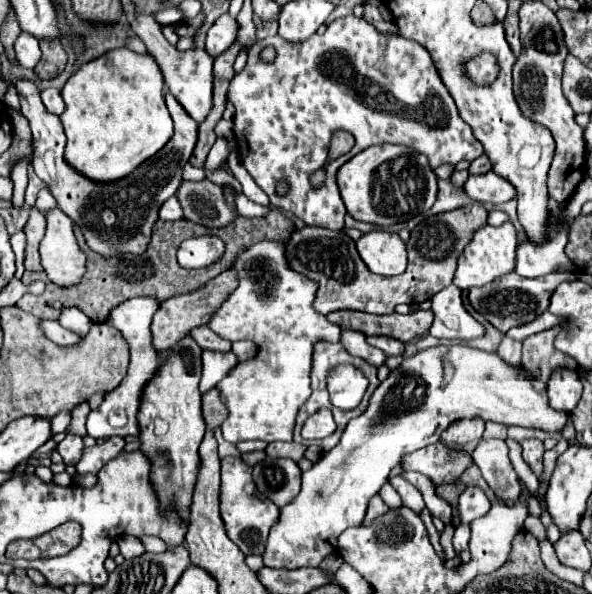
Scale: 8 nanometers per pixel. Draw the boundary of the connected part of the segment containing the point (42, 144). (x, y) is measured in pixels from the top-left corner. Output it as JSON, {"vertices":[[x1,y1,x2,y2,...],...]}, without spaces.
{"vertices":[[20,79,16,87,22,103,22,115,30,121,34,135,34,171,42,181,46,181,58,201,58,207,82,229,88,247,106,257,130,251,142,253,150,241,152,225,158,221,160,205,176,193,182,181,182,167,188,163,198,141,198,123,192,121,184,107,176,103,176,97,166,93,166,105,174,121,172,139,152,159,132,171,132,175,118,179,116,183,92,183,92,179,84,179,84,175,68,167,68,161,64,159,66,135,60,127,60,117,52,115,44,107,38,87,28,79]]}

